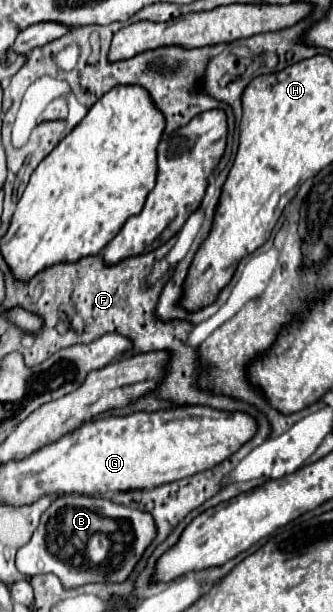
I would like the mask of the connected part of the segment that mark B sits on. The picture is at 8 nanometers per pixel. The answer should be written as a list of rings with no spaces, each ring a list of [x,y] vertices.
[[[60,495],[42,515],[40,525],[34,531],[30,543],[18,549],[16,567],[26,577],[36,573],[54,573],[60,577],[60,581],[64,581],[64,587],[80,587],[84,583],[98,581],[120,583],[132,573],[146,547],[152,543],[152,537],[156,537],[156,525],[150,513],[140,513],[138,509],[114,503],[110,499],[96,499],[86,495]]]

